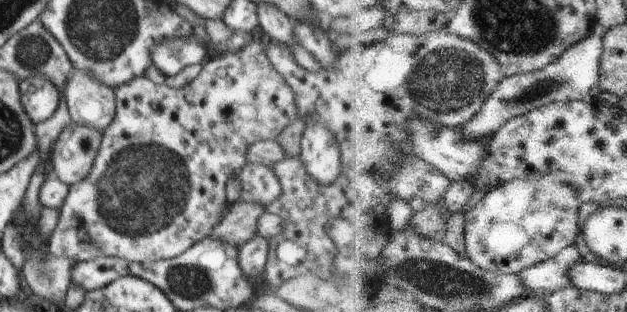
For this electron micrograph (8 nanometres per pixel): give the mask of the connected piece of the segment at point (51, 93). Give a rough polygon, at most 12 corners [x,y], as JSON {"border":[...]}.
{"border":[[42,74],[19,82],[33,124],[51,118],[59,89]]}

